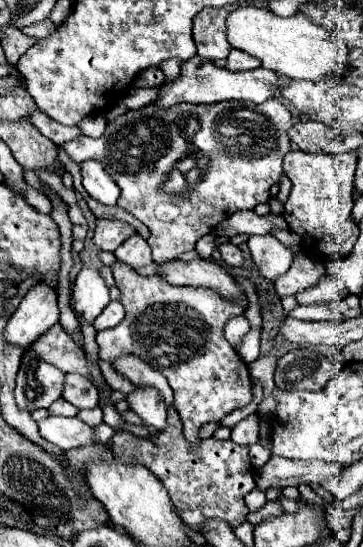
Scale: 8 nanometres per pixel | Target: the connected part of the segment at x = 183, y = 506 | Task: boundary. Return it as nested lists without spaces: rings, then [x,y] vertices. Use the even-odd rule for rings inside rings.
[[[169,408],[167,430],[151,438],[137,438],[131,432],[115,432],[115,436],[111,438],[111,448],[123,462],[139,462],[155,472],[155,476],[167,488],[179,518],[191,528],[199,530],[203,520],[207,518],[227,520],[233,528],[245,522],[249,510],[243,498],[255,488],[247,446],[239,446],[233,440],[217,438],[189,442],[183,436],[183,422],[177,410]]]

